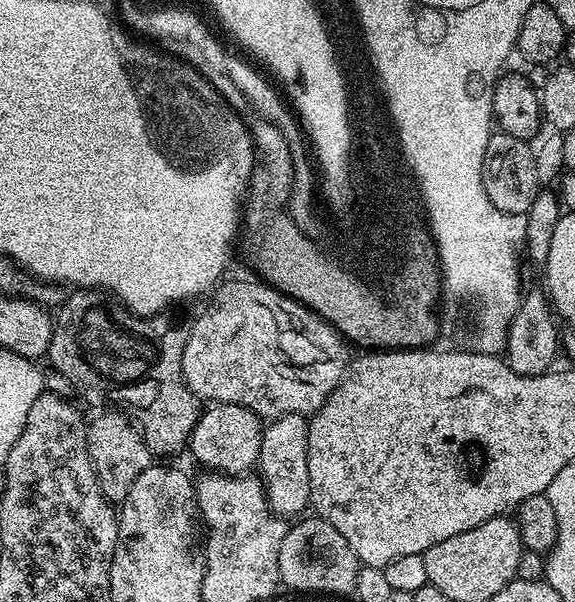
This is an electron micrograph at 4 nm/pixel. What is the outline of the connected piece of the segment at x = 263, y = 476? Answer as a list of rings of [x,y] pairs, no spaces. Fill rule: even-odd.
[[[288,414],[272,419],[261,432],[261,451],[257,457],[259,477],[265,484],[265,498],[270,510],[286,520],[304,515],[311,506],[311,476],[307,472],[308,443],[309,422],[304,414]]]

